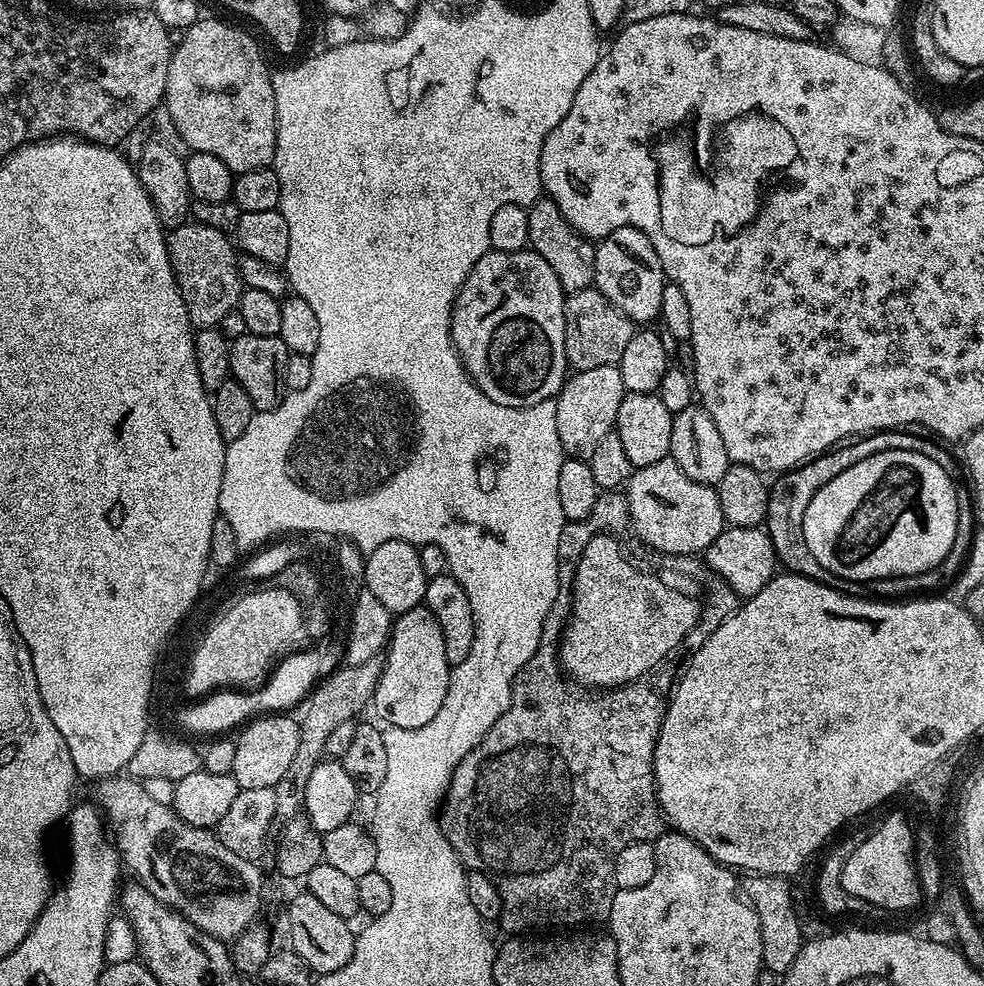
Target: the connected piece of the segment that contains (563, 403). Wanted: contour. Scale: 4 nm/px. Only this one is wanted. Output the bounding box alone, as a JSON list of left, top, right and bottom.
[556,365,625,460]

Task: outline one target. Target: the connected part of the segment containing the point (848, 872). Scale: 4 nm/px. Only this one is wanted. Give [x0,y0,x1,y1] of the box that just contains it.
[842,816,922,912]

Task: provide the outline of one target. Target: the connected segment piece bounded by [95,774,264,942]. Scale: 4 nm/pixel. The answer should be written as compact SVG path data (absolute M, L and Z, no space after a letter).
M128 774L109 776L97 783L95 803L102 809L102 815L114 837L116 851L125 869L133 872L135 879L144 888L173 912L179 912L185 920L198 926L215 940L231 942L242 934L251 924L257 923L260 903L264 900L264 876L260 873L260 864L238 858L222 846L219 835L207 828L195 828L184 824L167 803L159 804L144 788L139 779Z

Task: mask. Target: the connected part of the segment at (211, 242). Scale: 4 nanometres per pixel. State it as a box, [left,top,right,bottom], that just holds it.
[166,222,244,330]

